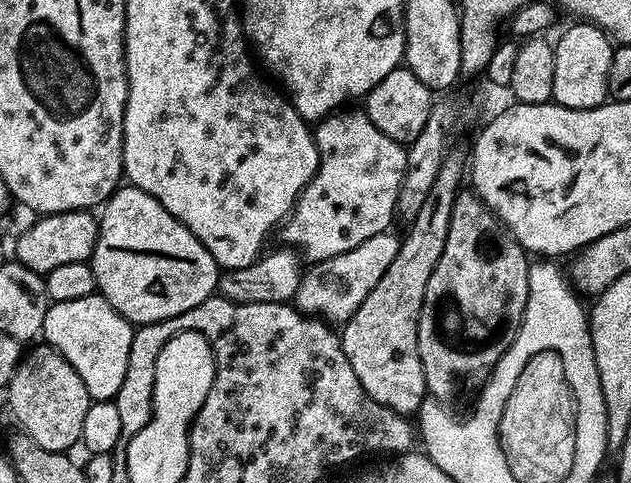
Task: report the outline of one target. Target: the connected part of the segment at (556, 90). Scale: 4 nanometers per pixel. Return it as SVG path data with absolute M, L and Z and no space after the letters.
M575 22L572 28L563 32L560 40L554 41L555 65L553 66L553 100L566 108L597 108L608 99L607 79L609 78L609 62L613 51L612 41L608 33L590 22Z

